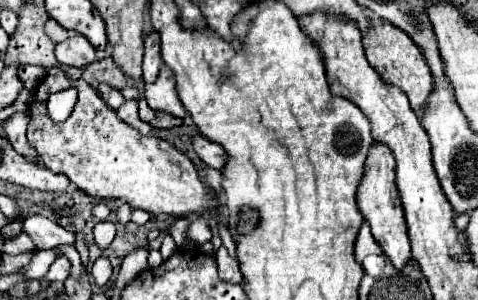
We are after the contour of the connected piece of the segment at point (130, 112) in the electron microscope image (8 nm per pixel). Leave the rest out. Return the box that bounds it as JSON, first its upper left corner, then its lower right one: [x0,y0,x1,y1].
[116,100,152,134]

